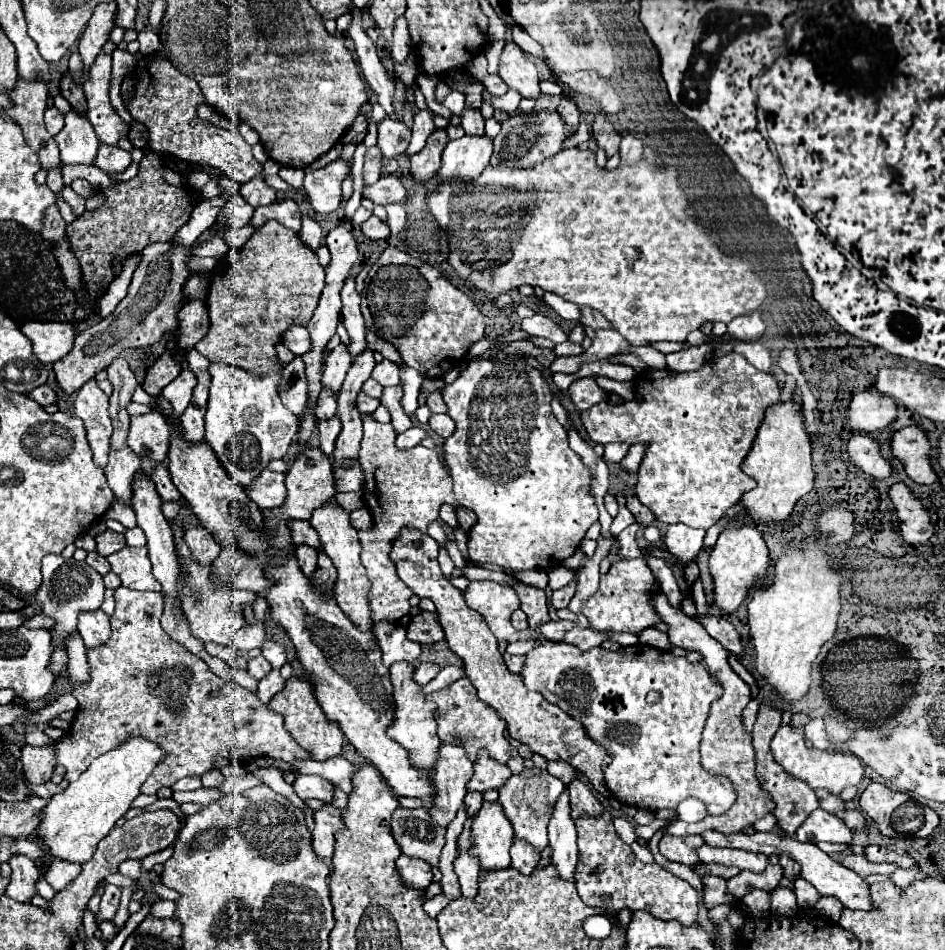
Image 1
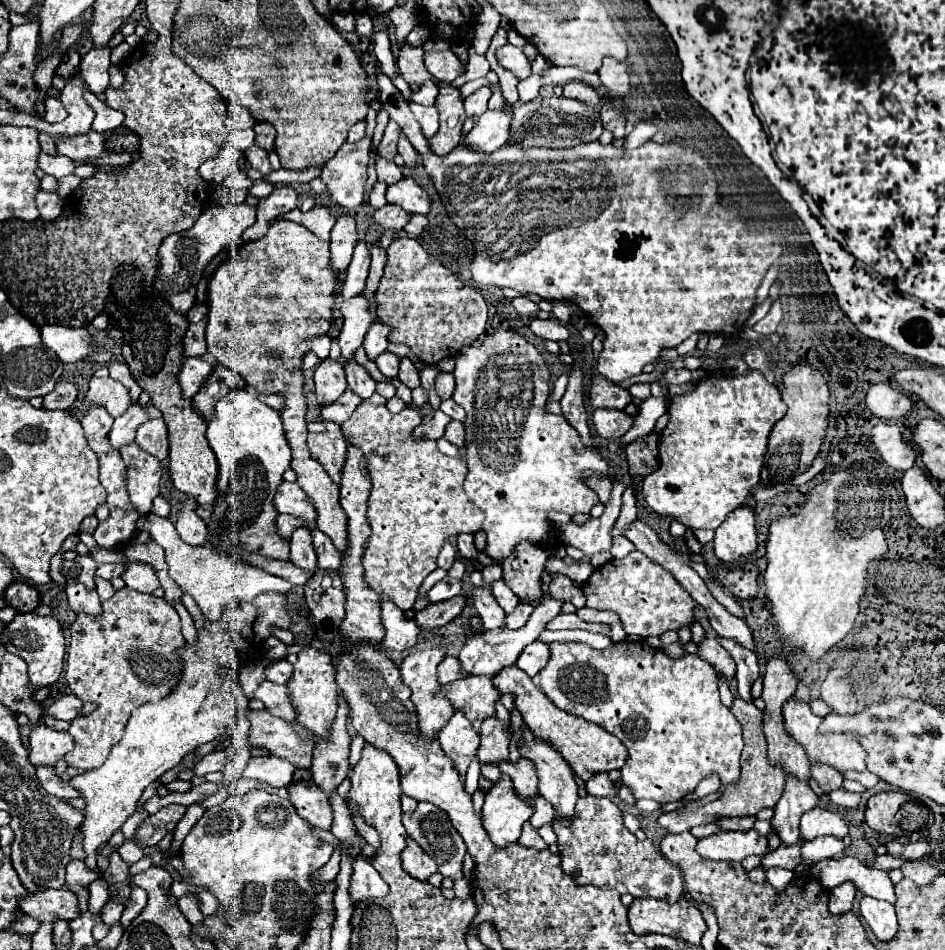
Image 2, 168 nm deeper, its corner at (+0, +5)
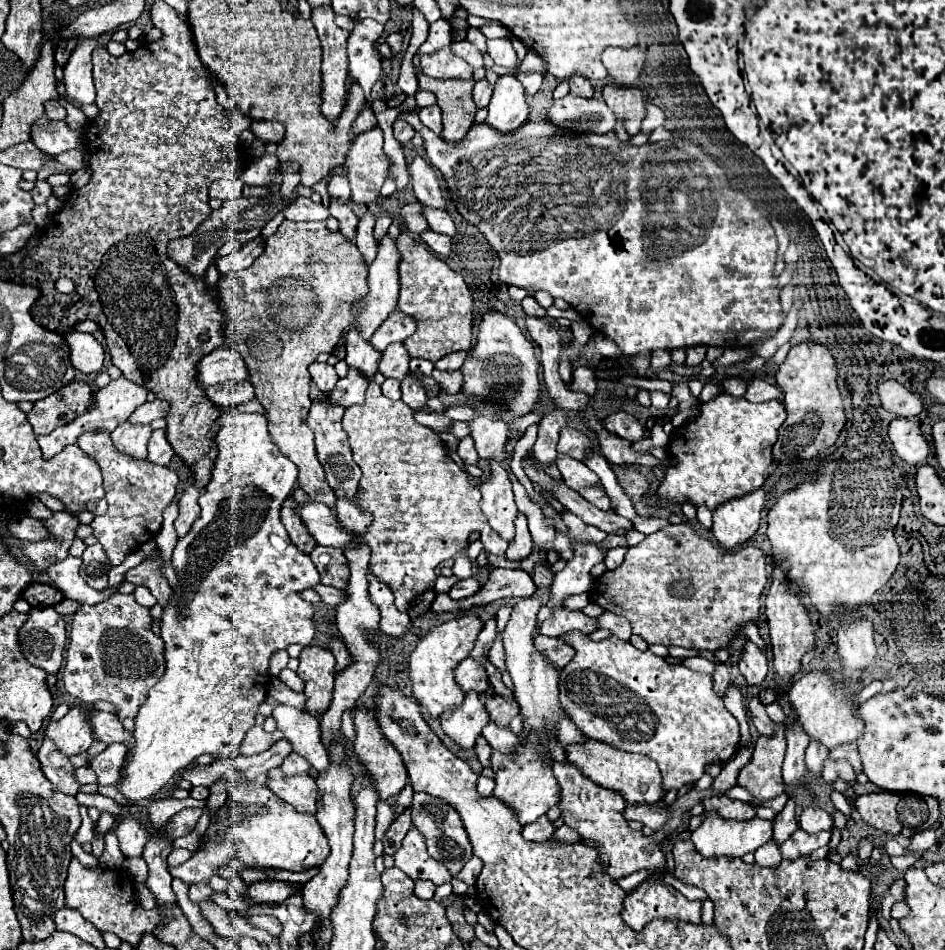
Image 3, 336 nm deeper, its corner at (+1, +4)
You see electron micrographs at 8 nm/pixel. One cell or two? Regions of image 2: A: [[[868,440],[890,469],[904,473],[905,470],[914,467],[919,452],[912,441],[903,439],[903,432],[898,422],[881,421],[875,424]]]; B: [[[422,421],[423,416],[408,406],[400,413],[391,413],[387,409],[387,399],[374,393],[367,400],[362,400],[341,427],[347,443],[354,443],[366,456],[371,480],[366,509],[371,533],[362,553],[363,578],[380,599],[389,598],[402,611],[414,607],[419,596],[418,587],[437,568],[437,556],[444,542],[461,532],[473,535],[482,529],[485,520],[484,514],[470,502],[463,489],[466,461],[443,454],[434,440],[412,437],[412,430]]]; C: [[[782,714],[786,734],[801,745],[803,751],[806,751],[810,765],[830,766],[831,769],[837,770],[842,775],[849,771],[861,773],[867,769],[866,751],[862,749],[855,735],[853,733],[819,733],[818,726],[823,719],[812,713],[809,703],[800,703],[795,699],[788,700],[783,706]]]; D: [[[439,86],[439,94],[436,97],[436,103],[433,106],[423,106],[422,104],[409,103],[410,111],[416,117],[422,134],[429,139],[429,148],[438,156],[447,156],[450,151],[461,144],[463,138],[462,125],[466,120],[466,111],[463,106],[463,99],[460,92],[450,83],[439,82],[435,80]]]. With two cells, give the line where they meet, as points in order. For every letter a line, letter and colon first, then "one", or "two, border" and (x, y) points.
A: one
B: one
C: one
D: two, border (435, 105), (438, 113), (438, 129), (429, 139)

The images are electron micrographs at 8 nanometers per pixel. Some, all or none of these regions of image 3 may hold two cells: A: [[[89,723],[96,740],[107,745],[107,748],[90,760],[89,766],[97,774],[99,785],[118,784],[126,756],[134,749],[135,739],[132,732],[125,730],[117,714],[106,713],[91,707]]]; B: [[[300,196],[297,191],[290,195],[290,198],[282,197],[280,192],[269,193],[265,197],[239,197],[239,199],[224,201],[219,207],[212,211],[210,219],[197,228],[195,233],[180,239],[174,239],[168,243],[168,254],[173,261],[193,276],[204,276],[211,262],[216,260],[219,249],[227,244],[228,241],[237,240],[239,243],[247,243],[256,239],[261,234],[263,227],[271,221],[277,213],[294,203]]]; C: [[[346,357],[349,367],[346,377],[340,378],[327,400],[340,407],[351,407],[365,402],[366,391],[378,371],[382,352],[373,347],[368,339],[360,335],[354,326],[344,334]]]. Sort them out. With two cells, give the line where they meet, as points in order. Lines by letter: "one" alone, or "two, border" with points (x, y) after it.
A: two, border (107, 745), (115, 742), (121, 743), (125, 747), (126, 755)
B: one
C: two, border (349, 367), (356, 367), (370, 381)

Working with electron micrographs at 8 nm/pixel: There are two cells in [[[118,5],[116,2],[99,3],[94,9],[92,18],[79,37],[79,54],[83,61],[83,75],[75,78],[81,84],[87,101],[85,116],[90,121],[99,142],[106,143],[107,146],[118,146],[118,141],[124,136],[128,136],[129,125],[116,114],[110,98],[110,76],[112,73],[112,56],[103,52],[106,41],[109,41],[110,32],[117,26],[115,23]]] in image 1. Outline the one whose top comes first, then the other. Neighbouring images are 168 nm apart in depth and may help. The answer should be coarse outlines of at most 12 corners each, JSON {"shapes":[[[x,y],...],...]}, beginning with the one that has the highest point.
{"shapes":[[[116,2],[99,3],[79,37],[83,84],[115,23]],[[99,53],[82,90],[99,142],[118,146],[129,125],[110,98],[112,56]]]}

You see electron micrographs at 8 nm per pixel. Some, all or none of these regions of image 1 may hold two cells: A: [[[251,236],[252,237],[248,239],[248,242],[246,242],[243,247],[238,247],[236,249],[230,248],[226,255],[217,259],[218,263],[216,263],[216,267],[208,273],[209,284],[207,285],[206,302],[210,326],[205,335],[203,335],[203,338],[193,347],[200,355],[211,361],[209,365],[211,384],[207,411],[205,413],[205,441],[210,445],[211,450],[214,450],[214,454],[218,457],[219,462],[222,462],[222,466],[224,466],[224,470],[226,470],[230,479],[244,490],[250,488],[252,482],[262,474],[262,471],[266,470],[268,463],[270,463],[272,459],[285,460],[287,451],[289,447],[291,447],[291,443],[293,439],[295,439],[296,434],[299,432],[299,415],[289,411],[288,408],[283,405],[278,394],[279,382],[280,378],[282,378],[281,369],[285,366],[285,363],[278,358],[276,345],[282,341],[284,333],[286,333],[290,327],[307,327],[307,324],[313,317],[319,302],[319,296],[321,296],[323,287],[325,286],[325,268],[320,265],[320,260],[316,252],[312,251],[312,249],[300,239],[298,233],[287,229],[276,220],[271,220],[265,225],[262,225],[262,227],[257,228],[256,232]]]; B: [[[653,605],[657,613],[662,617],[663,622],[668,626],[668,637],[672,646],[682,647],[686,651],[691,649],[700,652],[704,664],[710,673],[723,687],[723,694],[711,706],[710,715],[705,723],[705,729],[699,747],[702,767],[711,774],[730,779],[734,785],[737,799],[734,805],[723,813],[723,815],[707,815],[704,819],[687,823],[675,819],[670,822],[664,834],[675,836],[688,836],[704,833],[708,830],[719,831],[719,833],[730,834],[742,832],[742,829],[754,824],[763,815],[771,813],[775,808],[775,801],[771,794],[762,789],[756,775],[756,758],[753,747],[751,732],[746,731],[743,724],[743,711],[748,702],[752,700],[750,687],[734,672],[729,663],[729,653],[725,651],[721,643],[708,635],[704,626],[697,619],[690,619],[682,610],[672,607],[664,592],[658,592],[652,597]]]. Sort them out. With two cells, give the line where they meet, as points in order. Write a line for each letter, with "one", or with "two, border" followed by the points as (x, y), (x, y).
A: two, border (211, 362), (226, 362), (232, 366), (244, 368), (259, 375), (280, 369)
B: one

